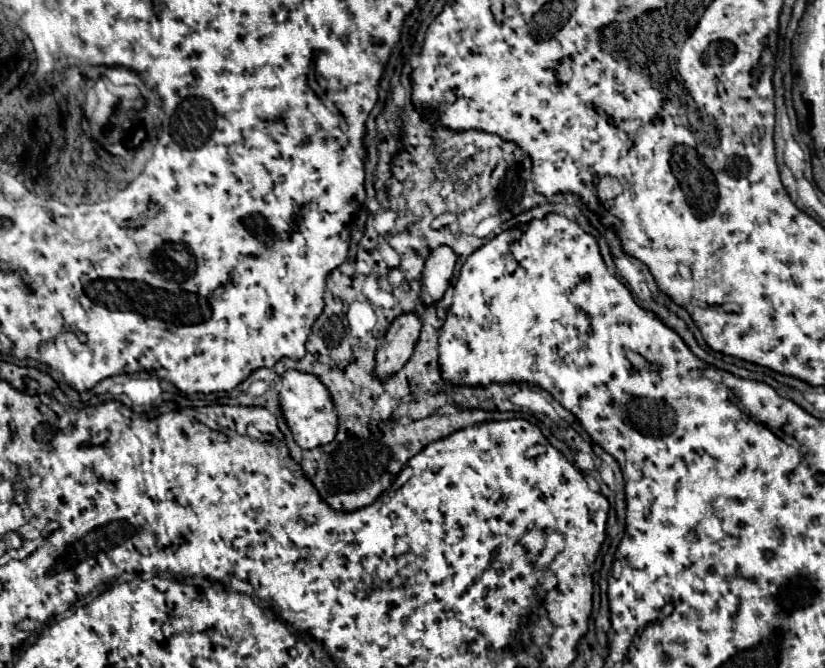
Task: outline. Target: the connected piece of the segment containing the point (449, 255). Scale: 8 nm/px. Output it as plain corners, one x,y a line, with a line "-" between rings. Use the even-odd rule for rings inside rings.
437,247
425,261
421,273
421,301
425,305
437,303
449,287
457,255
449,247

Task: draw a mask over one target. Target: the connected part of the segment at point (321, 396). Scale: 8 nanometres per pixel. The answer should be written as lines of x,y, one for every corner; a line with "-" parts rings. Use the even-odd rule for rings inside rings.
285,371
281,377
279,405
283,411
285,423
289,425
289,431
293,433
293,439
301,449
327,445
335,439
337,423
339,423
337,413
335,413
329,389
315,375
301,373
301,371

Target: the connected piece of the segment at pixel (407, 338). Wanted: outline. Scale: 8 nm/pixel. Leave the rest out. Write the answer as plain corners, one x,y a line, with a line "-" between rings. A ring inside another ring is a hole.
405,313
391,323
383,339
383,345
379,345
377,349
375,359
377,379
385,381
403,369
403,365
409,361
415,349
419,333
421,333
421,321
415,313

